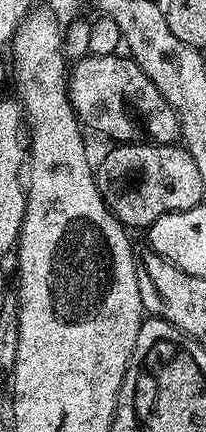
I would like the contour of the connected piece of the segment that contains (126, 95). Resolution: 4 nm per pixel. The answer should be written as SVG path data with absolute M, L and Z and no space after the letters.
M118 53L109 56L90 55L78 59L69 70L69 97L75 114L79 117L80 123L88 131L96 130L107 138L112 138L115 144L150 144L152 146L169 146L180 141L179 121L169 108L165 96L157 92L153 80L141 72L139 65L129 56L119 58Z

